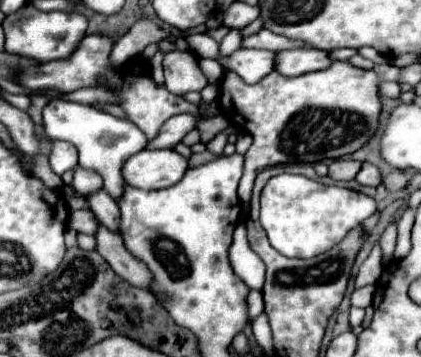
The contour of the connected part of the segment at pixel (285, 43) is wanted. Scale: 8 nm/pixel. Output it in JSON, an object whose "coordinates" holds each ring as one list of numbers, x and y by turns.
{"coordinates":[[265,28,259,30,253,36,243,38,243,44,241,44,241,48,265,48,265,50,273,50,273,52,293,50,293,48,307,48,307,46,309,44,303,42,303,40,289,40,285,36,275,36,273,32,265,30]]}

